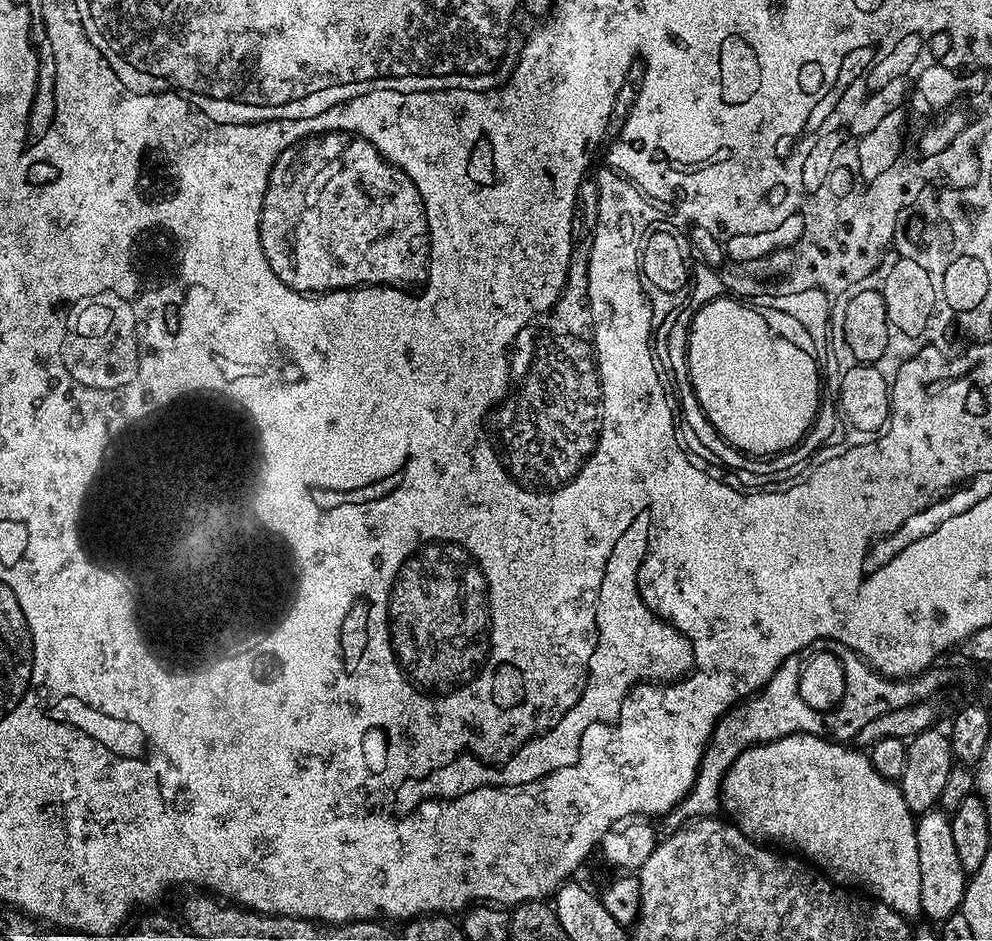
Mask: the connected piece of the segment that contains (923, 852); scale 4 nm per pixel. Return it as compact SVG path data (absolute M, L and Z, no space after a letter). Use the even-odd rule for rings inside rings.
M943 810L925 812L916 820L918 838L918 866L922 874L921 913L933 922L950 918L950 914L961 911L966 887L966 873L962 862L958 862L958 849L954 846L954 834L949 813Z

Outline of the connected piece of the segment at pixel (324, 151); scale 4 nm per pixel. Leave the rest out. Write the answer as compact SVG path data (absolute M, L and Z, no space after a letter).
M329 132L313 136L299 144L287 148L274 162L268 185L264 191L264 205L258 210L258 227L262 254L270 270L280 281L305 294L337 292L343 288L398 288L401 290L420 290L428 282L428 223L424 217L422 198L410 182L410 178L400 168L394 167L389 160L369 140L346 132Z

